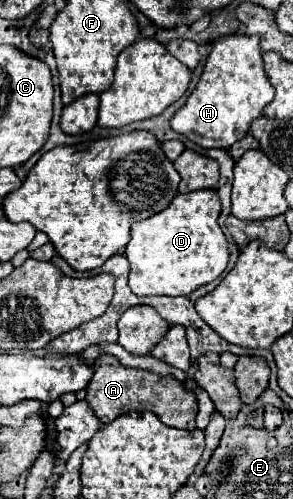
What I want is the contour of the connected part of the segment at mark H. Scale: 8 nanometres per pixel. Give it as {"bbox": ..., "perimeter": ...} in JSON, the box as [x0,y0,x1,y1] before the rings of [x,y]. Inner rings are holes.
{"bbox":[171,35,275,149],"perimeter":[[[225,35],[215,41],[201,79],[195,91],[187,97],[185,105],[171,117],[171,129],[195,141],[201,147],[229,149],[235,141],[249,133],[253,119],[275,97],[261,61],[259,37],[253,35]]]}

